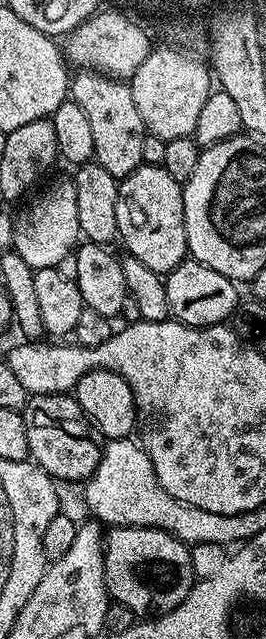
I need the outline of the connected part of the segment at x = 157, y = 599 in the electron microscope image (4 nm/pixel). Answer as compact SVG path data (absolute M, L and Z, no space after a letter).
M116 526L108 529L103 543L105 556L105 584L112 603L120 602L127 610L139 614L135 616L158 616L168 614L189 596L196 584L191 559L191 546L182 542L176 534L160 530L158 526Z

